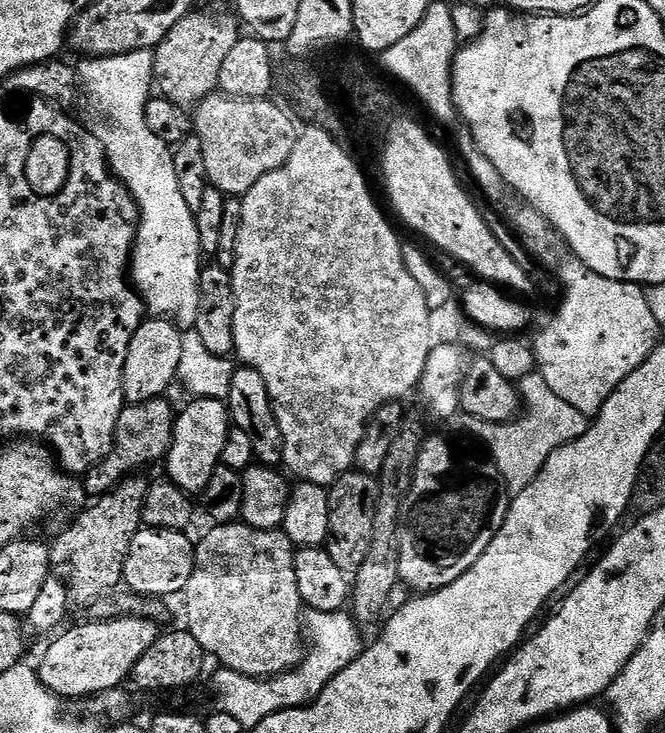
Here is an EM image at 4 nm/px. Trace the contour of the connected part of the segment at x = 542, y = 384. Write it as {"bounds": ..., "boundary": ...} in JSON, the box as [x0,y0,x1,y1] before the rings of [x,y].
{"bounds":[462,370,590,494],"boundary":[[[538,370],[526,374],[518,381],[518,391],[524,409],[515,420],[510,420],[506,424],[487,424],[481,420],[475,420],[472,416],[464,416],[462,420],[465,426],[481,440],[479,443],[492,457],[493,464],[496,465],[504,480],[505,488],[512,494],[526,490],[526,486],[530,486],[530,482],[534,482],[534,478],[538,478],[538,474],[542,470],[542,466],[546,466],[550,454],[554,454],[554,450],[582,438],[582,434],[586,434],[590,423],[589,413],[574,410],[574,406],[570,406],[570,402],[558,398],[558,394],[554,394],[554,390],[550,390],[546,378]]]}

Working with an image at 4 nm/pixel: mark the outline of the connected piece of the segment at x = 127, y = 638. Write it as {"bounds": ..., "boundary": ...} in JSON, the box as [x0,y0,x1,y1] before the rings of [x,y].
{"bounds":[38,616,161,698],"boundary":[[[118,616],[115,620],[93,619],[92,624],[76,624],[69,632],[61,631],[56,641],[44,652],[44,661],[38,664],[40,680],[61,698],[67,696],[84,696],[91,698],[100,695],[101,692],[108,692],[112,688],[118,688],[129,679],[134,670],[134,662],[154,646],[154,642],[160,637],[161,625],[156,624],[155,619],[146,616]]]}

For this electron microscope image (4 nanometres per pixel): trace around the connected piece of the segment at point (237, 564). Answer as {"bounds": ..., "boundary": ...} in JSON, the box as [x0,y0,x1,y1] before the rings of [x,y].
{"bounds":[182,522,306,676],"boundary":[[[233,522],[231,524],[216,524],[205,534],[196,544],[196,557],[194,558],[194,574],[190,574],[190,582],[186,582],[182,593],[184,600],[184,616],[188,619],[186,631],[194,634],[198,638],[198,646],[209,657],[212,656],[217,661],[217,665],[234,670],[238,674],[247,676],[277,676],[283,672],[288,672],[292,668],[298,667],[304,658],[306,651],[306,641],[302,635],[302,601],[298,594],[298,574],[296,573],[297,549],[290,542],[290,538],[282,530],[271,532],[270,530],[258,530],[251,528],[249,524],[243,522]]]}

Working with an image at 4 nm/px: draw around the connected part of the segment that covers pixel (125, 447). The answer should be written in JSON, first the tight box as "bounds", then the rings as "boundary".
{"bounds":[82,398,170,498],"boundary":[[[161,398],[150,402],[129,404],[118,418],[112,448],[89,470],[83,473],[82,483],[89,497],[99,498],[112,491],[121,480],[139,473],[140,468],[152,464],[165,455],[170,443],[170,416],[168,420],[167,399]]]}

